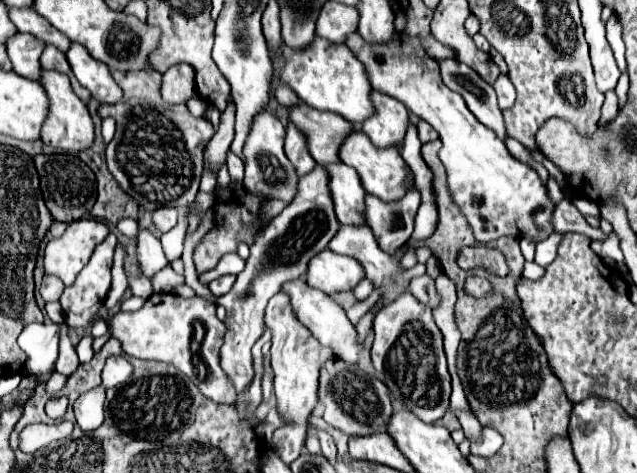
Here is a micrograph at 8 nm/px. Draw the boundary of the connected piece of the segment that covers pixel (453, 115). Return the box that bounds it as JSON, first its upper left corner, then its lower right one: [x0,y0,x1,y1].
[345,32,555,244]

